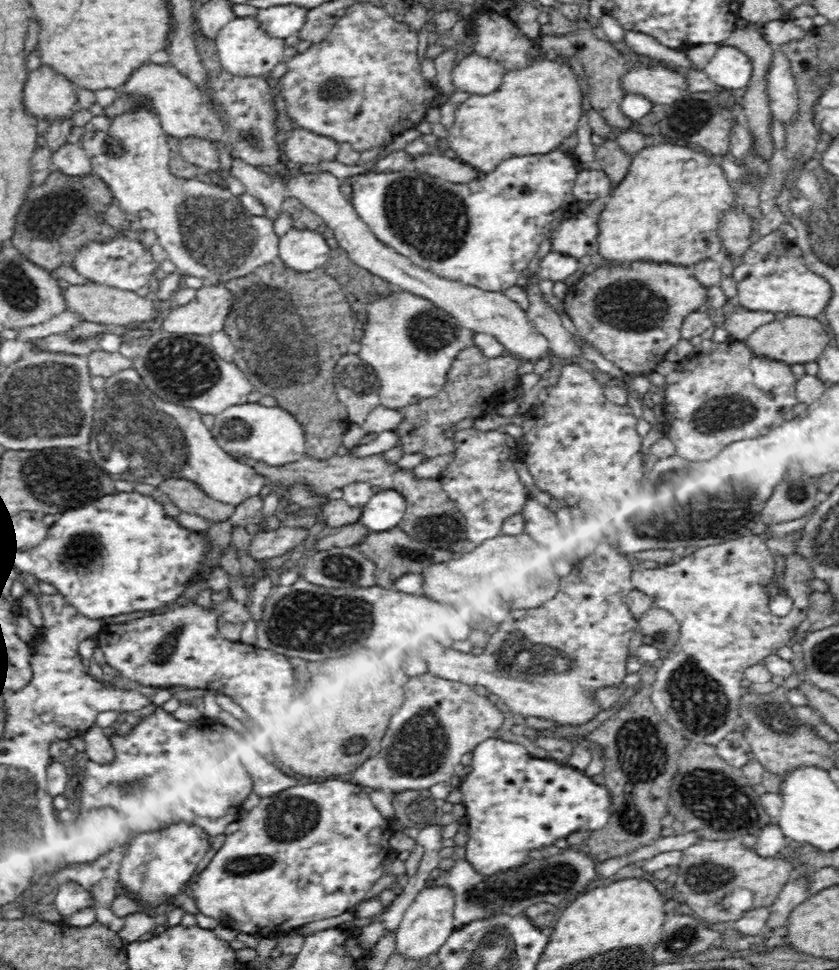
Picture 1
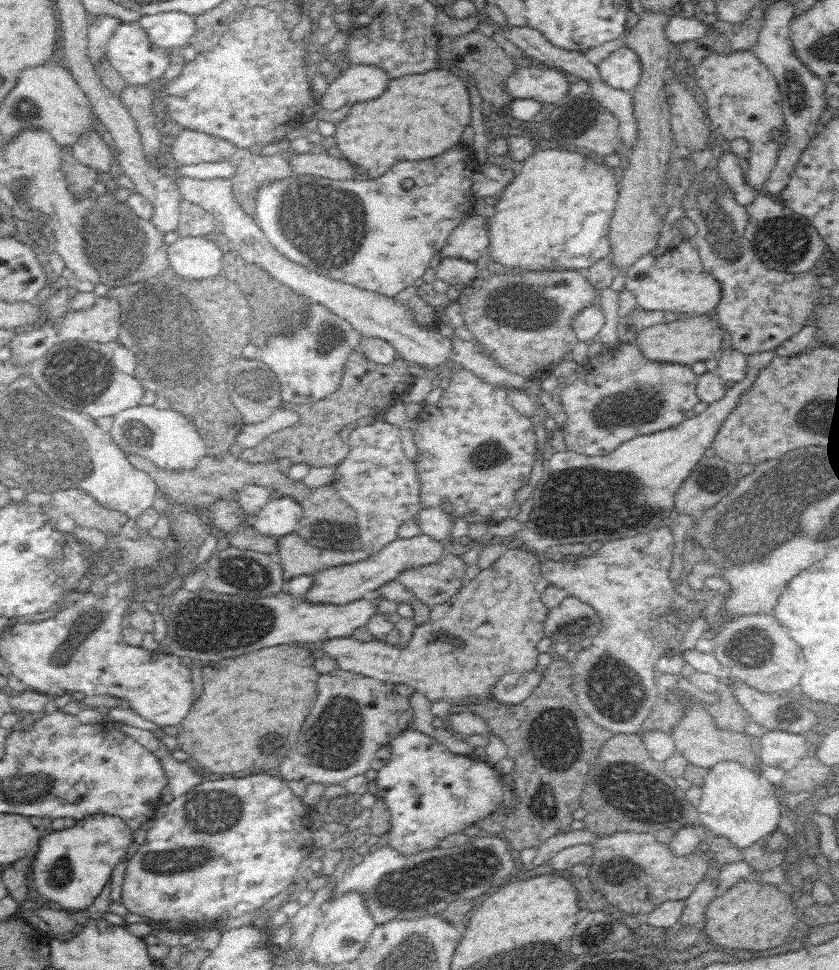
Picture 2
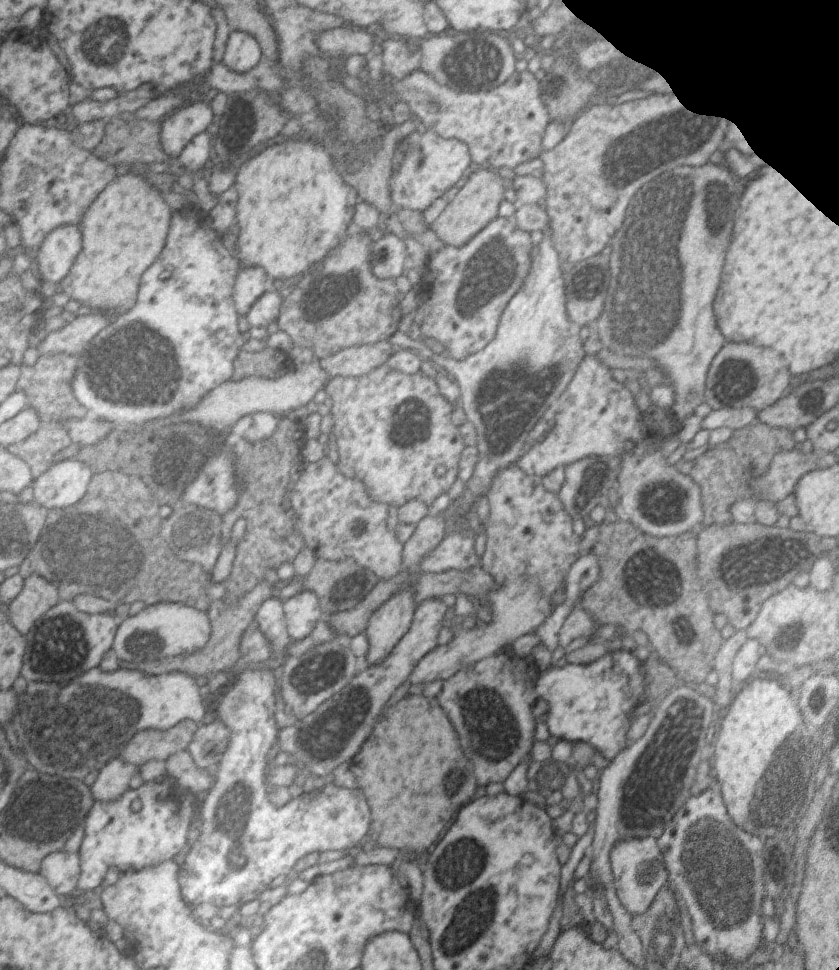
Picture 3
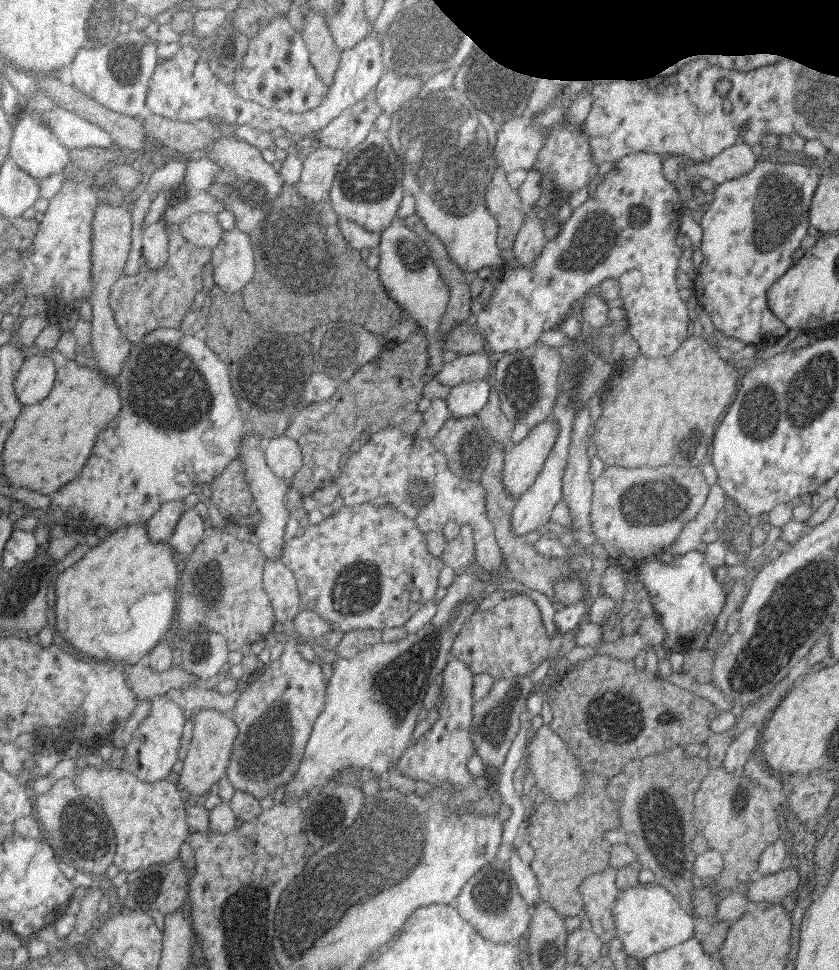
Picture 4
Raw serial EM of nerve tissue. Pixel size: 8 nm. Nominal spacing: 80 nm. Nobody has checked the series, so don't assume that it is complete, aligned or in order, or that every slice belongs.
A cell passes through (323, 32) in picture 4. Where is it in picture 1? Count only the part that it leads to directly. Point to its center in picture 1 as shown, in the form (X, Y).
(97, 304)

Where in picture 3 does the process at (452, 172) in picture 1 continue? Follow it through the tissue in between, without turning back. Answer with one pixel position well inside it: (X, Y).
(72, 339)

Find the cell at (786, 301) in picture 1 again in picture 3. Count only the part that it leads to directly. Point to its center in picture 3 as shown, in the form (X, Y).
(433, 165)

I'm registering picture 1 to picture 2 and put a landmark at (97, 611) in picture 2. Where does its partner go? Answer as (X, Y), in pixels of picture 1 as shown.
(200, 606)

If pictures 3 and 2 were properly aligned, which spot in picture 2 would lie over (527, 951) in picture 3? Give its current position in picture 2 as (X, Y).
(210, 919)

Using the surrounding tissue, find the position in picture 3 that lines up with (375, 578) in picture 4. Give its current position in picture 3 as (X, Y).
(407, 443)

